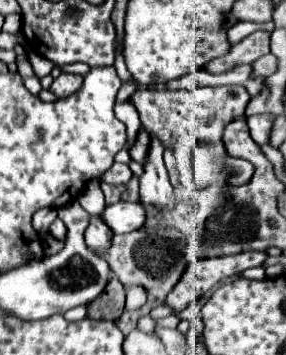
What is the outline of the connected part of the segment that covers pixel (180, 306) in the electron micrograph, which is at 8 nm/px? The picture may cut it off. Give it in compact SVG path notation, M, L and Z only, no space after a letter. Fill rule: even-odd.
M243 251L237 255L223 255L193 261L181 275L175 289L167 295L167 305L173 311L183 311L193 299L205 295L213 285L227 277L235 277L245 269L257 267L267 259L263 251Z

